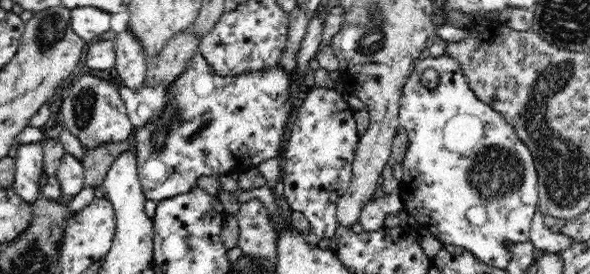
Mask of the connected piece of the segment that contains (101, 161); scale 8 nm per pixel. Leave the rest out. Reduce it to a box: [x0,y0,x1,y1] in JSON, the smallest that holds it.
[82,140,133,187]

